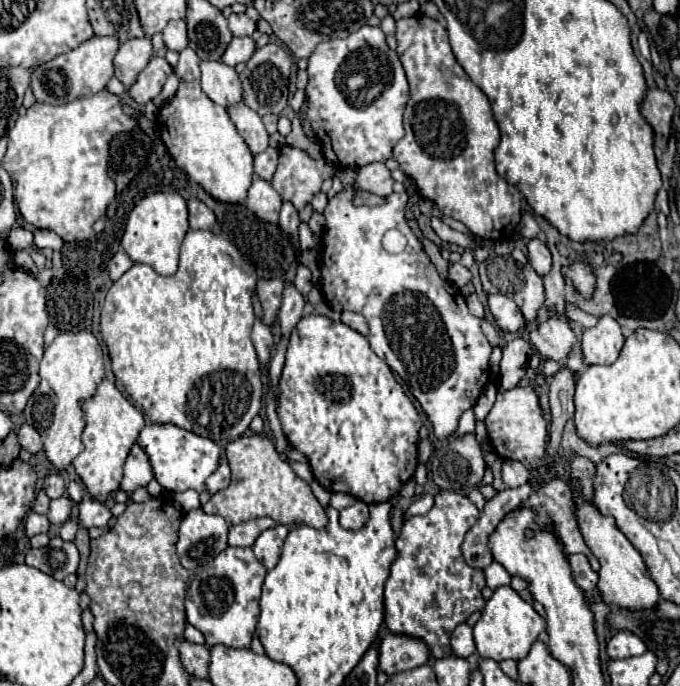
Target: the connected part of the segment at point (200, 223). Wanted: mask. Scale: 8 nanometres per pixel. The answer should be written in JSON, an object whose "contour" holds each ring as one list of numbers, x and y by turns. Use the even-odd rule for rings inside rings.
{"contour":[[198,199,188,201,190,211,190,229,214,229,216,215]]}

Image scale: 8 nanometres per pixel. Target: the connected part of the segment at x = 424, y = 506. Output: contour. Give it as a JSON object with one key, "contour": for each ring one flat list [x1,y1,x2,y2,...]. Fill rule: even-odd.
{"contour":[[425,495,417,498,408,509,404,517,412,517,412,515,426,514,434,505,434,498,431,495]]}

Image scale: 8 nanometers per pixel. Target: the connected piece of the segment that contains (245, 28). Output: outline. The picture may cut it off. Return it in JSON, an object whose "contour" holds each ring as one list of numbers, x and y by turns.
{"contour":[[232,13,228,17,228,25,230,25,230,31,236,35,236,37,244,37,244,35,252,35,256,31,256,23,246,15,238,15,238,13]]}

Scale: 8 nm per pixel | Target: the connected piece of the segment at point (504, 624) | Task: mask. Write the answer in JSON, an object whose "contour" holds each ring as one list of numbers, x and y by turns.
{"contour":[[498,587,494,591,492,599,486,603,480,621,474,627,476,653,482,659,522,661,528,655,532,643,544,631,546,631,546,621,534,611,534,607,530,603,526,603,512,587]]}

